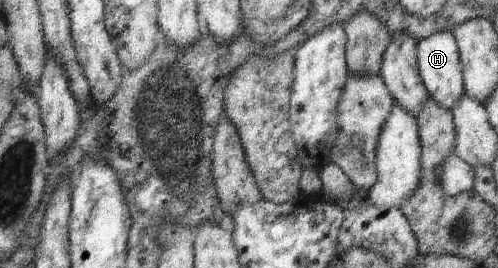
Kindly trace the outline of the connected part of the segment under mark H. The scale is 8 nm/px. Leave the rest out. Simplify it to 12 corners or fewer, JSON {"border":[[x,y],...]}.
{"border":[[449,30],[417,40],[415,58],[428,96],[451,111],[464,94]]}

